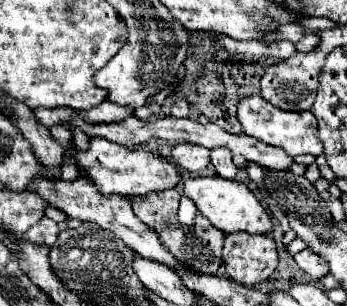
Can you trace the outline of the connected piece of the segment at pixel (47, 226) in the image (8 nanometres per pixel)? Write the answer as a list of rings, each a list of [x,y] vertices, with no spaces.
[[[43,217],[37,225],[33,225],[29,231],[25,231],[23,235],[19,235],[23,241],[31,241],[39,247],[51,247],[57,241],[59,235],[59,227],[55,221],[51,221],[49,217]]]

